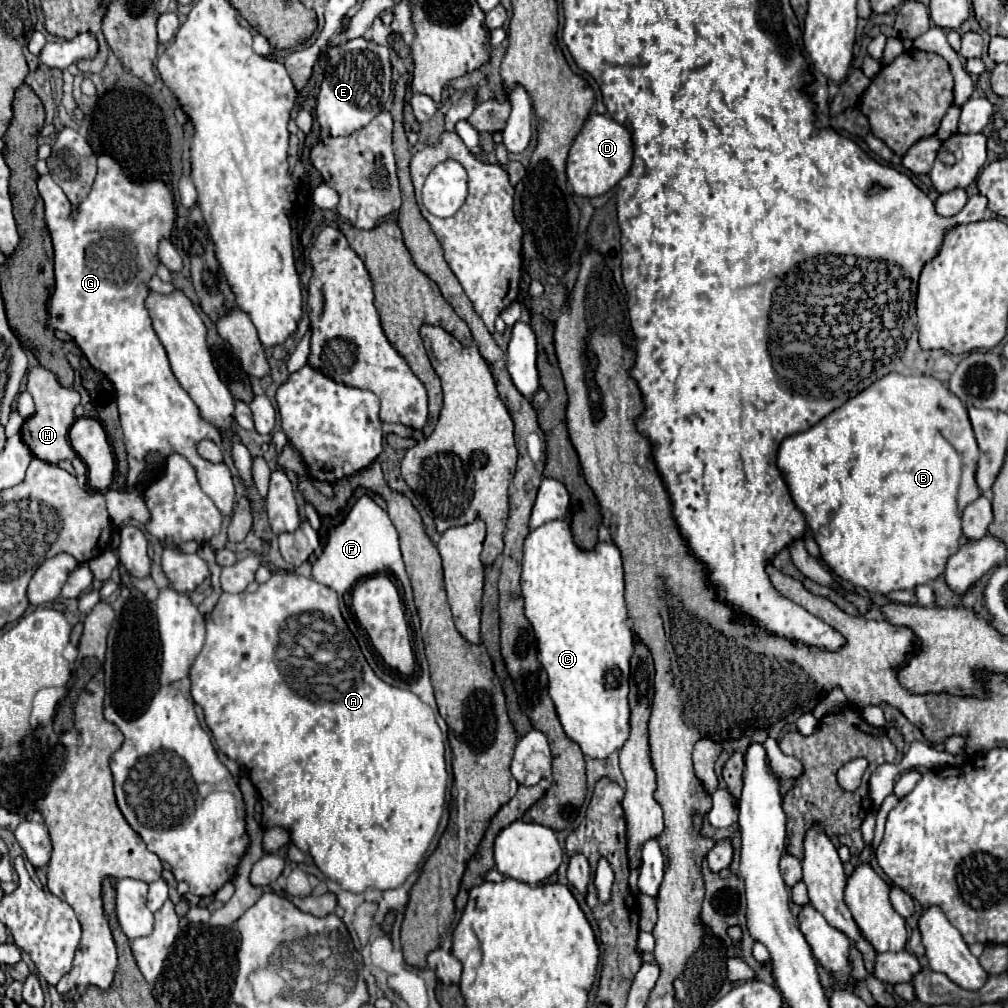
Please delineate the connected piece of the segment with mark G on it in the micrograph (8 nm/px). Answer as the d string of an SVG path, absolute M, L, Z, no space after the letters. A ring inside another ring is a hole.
M108 154L98 156L98 176L94 180L94 186L86 196L86 200L80 202L78 206L70 204L70 200L66 198L62 188L56 186L50 174L38 178L38 190L46 206L46 226L50 230L54 249L55 288L50 298L50 324L56 330L68 332L74 338L74 342L80 346L88 362L96 370L104 372L106 378L114 384L126 452L136 460L144 460L148 452L158 452L164 458L172 454L186 456L186 460L190 460L198 476L202 490L214 500L222 516L232 516L236 492L234 492L234 482L228 466L202 460L196 452L196 444L200 440L212 440L220 446L224 440L224 432L200 416L200 410L190 398L190 394L178 384L176 376L170 370L166 350L158 340L150 324L148 310L144 306L144 300L148 296L146 282L156 272L156 264L158 264L158 254L156 254L158 242L160 238L170 238L174 218L176 218L176 208L174 208L170 190L158 180L150 180L144 184L130 182L122 172L120 164ZM98 212L104 212L104 220L98 218Z

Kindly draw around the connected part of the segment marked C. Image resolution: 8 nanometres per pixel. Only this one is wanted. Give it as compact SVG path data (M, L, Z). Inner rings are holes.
M566 520L546 522L532 530L524 542L522 598L524 614L538 642L538 660L548 674L548 692L566 736L580 746L584 756L598 760L608 758L614 750L624 746L630 732L628 676L634 652L634 634L626 614L624 574L618 548L612 542L598 542L590 552L580 550L574 544Z

